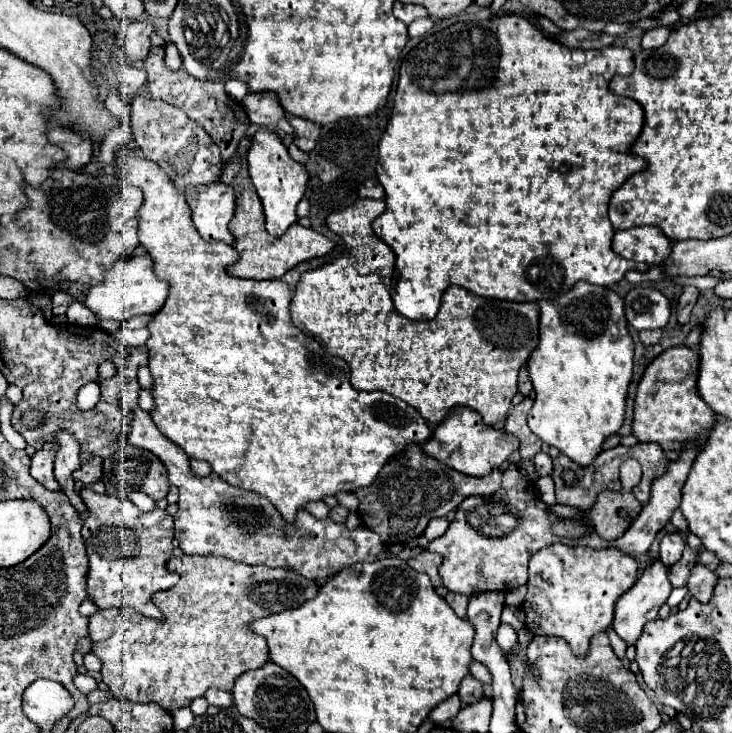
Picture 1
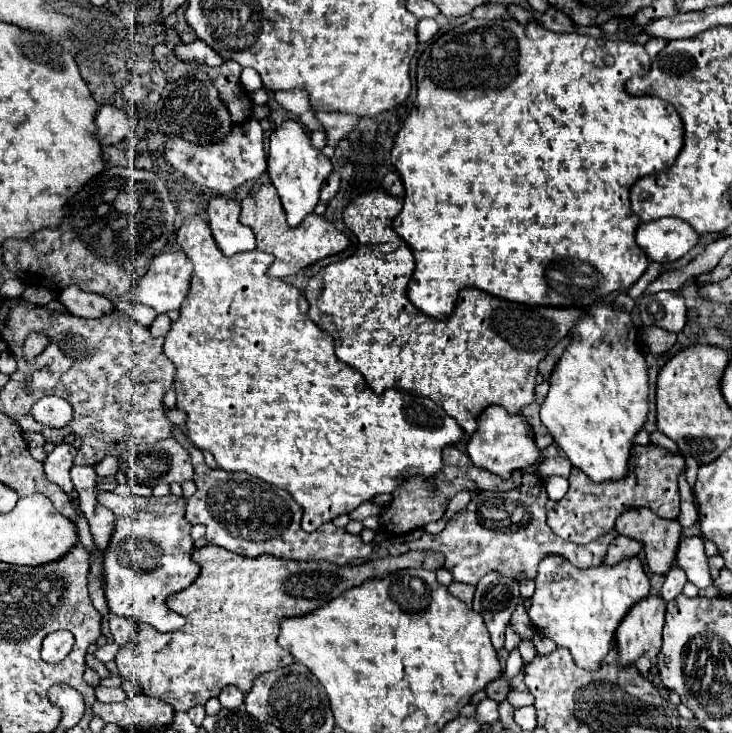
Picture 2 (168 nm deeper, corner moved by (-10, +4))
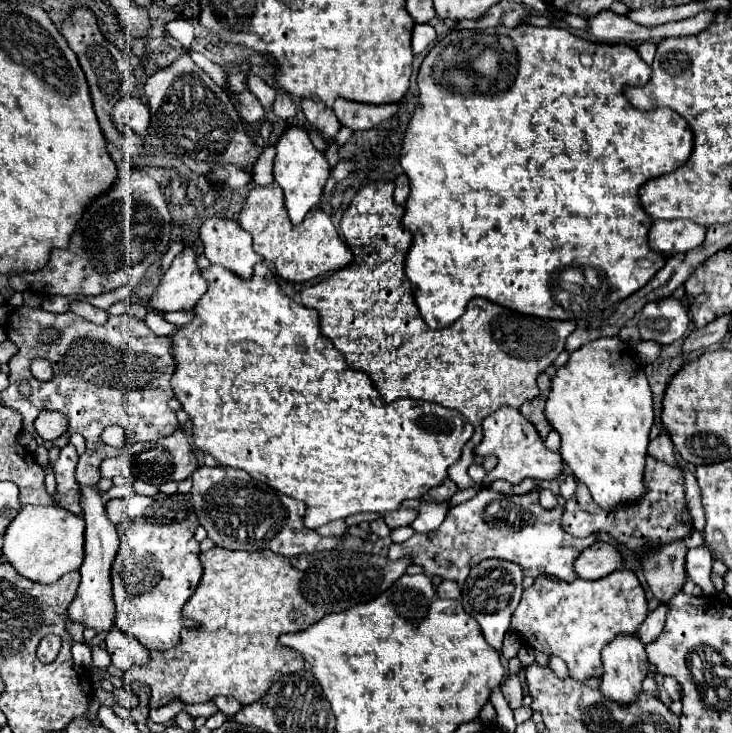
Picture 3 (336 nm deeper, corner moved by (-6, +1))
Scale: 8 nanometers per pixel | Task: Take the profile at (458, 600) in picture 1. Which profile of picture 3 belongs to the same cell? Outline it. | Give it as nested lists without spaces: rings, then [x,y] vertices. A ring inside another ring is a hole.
[[[442,581],[436,591],[438,591],[438,595],[442,595],[446,599],[458,599],[460,597],[460,587],[454,581]]]

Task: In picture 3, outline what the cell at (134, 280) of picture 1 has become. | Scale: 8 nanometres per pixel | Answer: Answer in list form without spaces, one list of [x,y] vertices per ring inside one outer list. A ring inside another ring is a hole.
[[[184,249],[182,253],[174,257],[158,289],[152,293],[150,307],[158,313],[190,311],[200,301],[200,297],[206,293],[206,289],[208,285],[200,277],[194,251]]]

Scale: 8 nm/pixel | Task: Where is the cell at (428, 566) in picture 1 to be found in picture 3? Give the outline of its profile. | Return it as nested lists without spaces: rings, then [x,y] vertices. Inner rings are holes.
[[[208,549],[200,553],[200,563],[204,575],[198,589],[182,607],[186,619],[198,621],[198,627],[184,629],[180,633],[180,645],[168,651],[150,651],[146,665],[136,665],[124,673],[126,681],[140,681],[150,687],[150,707],[158,709],[170,701],[182,703],[206,703],[218,695],[230,695],[242,705],[258,701],[268,689],[270,683],[278,681],[282,675],[290,675],[304,667],[304,659],[294,653],[294,649],[280,647],[278,637],[282,633],[296,633],[328,613],[344,611],[352,605],[366,603],[384,593],[396,579],[400,579],[406,569],[412,565],[410,557],[400,557],[390,561],[372,553],[352,553],[346,549],[322,551],[318,555],[300,557],[300,579],[298,567],[292,559],[284,555],[274,555],[272,551],[228,551],[228,549]]]

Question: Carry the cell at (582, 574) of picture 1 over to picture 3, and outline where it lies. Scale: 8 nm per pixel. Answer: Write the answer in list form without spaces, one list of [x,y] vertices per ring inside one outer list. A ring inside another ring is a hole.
[[[618,569],[598,581],[576,579],[574,583],[542,575],[534,579],[530,589],[524,589],[512,615],[512,629],[526,645],[564,659],[572,679],[586,681],[604,673],[600,661],[602,647],[618,633],[636,633],[646,613],[644,589],[630,569]]]

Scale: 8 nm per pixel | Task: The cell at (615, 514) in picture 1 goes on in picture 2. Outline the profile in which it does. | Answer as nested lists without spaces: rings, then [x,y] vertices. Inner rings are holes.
[[[634,508],[626,510],[616,520],[616,532],[648,546],[646,564],[654,574],[666,576],[674,566],[674,556],[682,538],[682,526],[678,520],[666,520],[652,510]]]

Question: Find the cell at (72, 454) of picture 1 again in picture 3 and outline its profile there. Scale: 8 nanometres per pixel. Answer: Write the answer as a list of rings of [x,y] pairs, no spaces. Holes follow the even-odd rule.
[[[80,485],[80,507],[84,511],[84,521],[86,521],[86,555],[84,563],[80,567],[80,587],[78,595],[68,607],[70,617],[84,627],[92,627],[96,631],[110,631],[114,625],[114,601],[112,601],[112,583],[110,583],[110,567],[114,561],[114,555],[118,551],[118,533],[116,527],[110,523],[104,511],[104,501],[96,487],[92,485]]]

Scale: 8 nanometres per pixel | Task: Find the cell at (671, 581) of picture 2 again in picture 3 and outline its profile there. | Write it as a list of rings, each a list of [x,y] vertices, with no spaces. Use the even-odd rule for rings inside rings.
[[[660,603],[654,611],[648,613],[648,617],[644,619],[644,623],[638,629],[638,635],[644,643],[650,643],[658,637],[658,633],[662,631],[662,623],[664,623],[666,615],[668,615],[668,603]]]

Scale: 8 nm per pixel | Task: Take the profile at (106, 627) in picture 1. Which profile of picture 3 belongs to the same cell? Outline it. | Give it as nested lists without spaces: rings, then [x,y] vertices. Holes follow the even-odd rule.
[[[112,627],[106,635],[106,651],[112,659],[112,665],[128,671],[132,665],[142,665],[148,659],[148,649],[138,643],[132,635],[120,631],[120,627]]]

